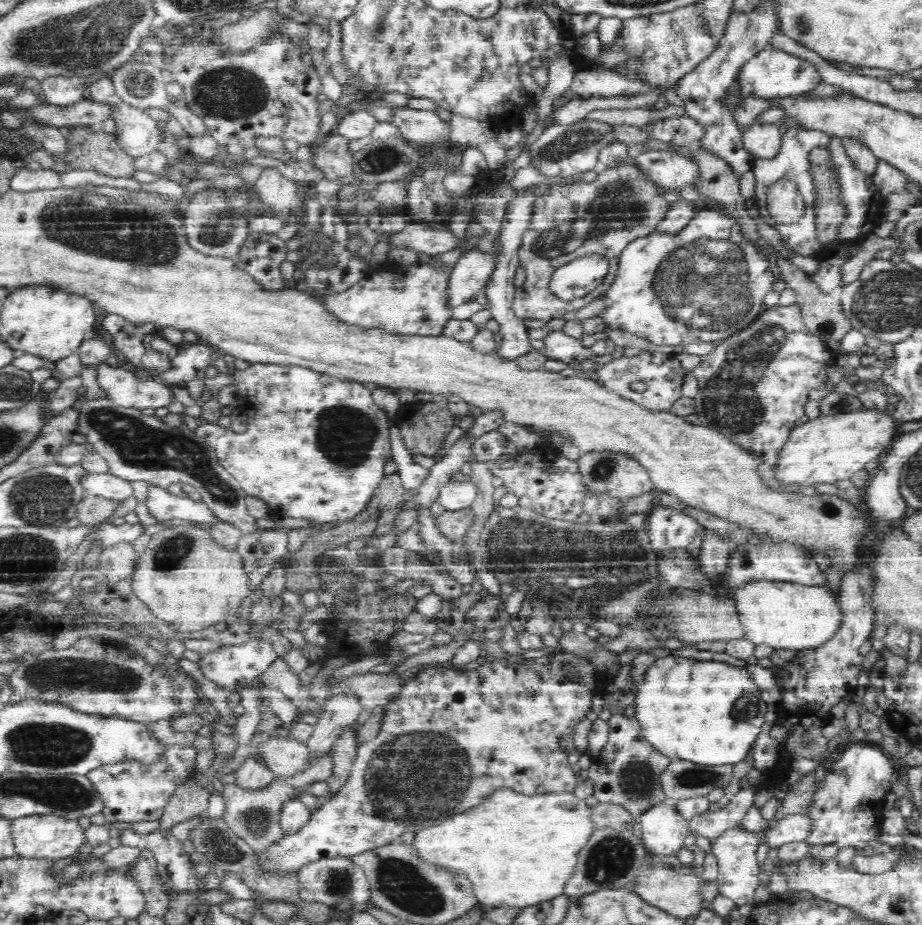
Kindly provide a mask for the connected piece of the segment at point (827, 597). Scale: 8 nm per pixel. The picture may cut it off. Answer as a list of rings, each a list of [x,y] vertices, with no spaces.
[[[768,578],[748,579],[733,589],[734,610],[744,629],[744,639],[772,648],[804,650],[830,640],[840,626],[838,601],[827,587],[811,587]]]

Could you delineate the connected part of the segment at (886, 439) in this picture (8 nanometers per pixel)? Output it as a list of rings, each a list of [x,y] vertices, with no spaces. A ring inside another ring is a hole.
[[[866,409],[830,418],[818,417],[796,426],[789,433],[788,439],[779,448],[772,474],[782,487],[814,487],[850,480],[864,470],[870,460],[881,456],[894,434],[893,418],[886,412]]]

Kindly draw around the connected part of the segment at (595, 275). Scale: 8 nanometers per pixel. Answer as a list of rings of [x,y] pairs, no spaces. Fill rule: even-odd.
[[[601,253],[574,258],[554,270],[549,289],[564,302],[577,301],[598,288],[609,273],[610,261]]]

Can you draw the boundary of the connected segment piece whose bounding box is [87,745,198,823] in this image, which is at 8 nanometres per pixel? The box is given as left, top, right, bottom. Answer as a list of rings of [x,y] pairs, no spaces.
[[[170,745],[160,761],[141,765],[136,761],[120,761],[102,764],[91,770],[87,777],[97,786],[96,790],[103,800],[106,822],[159,820],[176,787],[192,777],[196,771],[197,754],[194,747]]]

